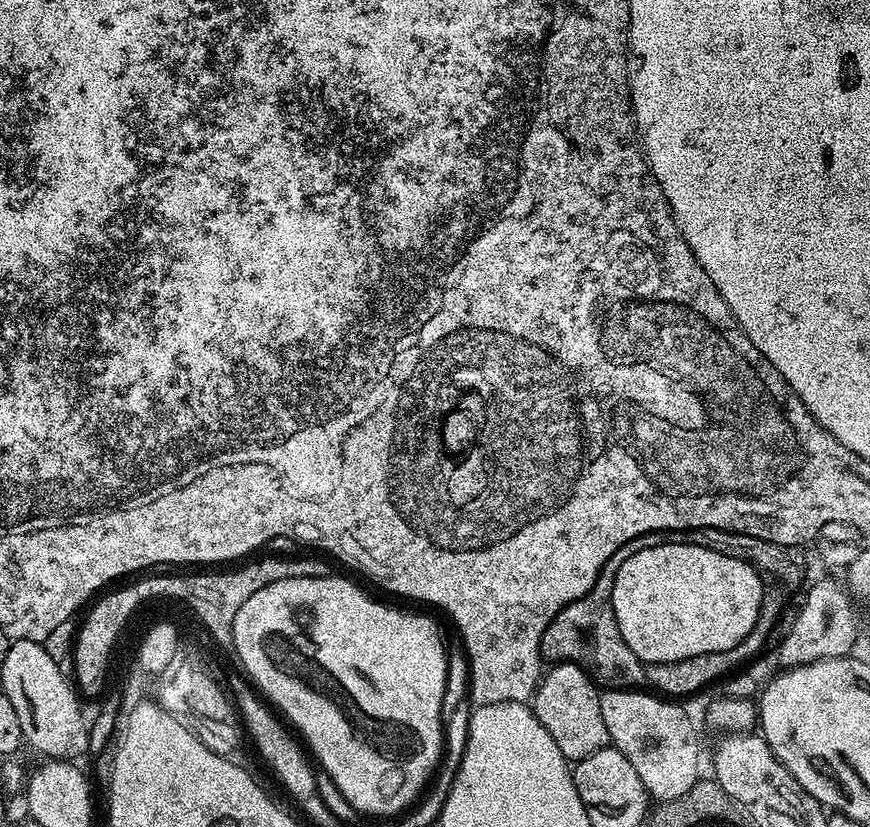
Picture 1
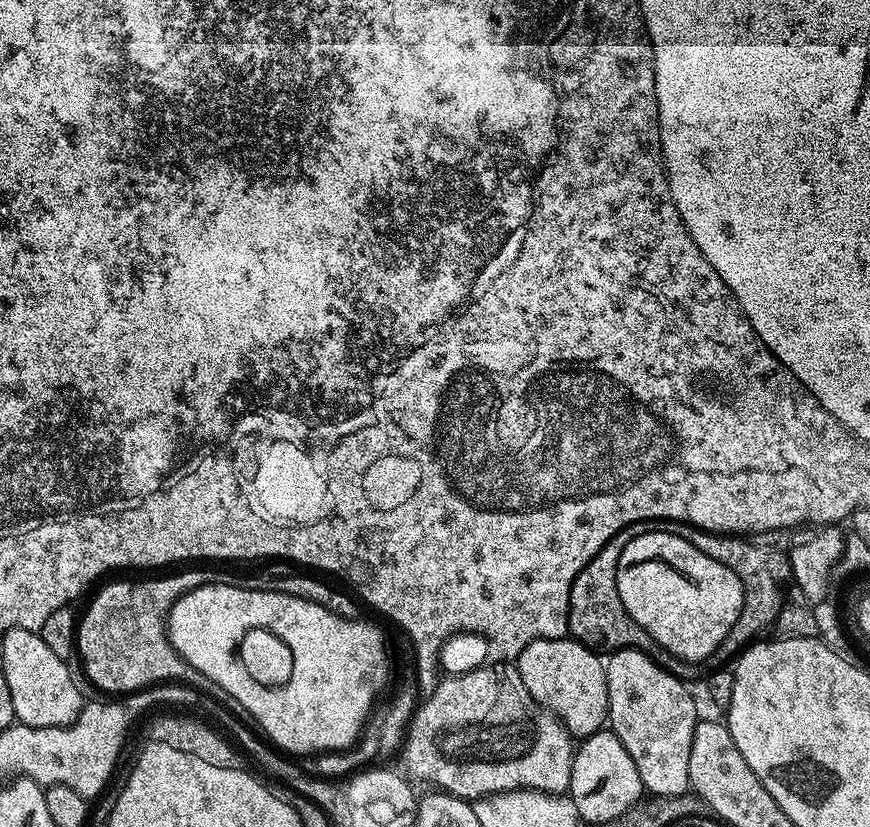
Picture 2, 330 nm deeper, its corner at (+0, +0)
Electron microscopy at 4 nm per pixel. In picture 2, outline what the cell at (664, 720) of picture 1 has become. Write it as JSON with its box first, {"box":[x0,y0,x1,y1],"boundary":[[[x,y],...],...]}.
{"box":[606,648,696,796],"boundary":[[[618,648],[607,657],[606,686],[608,687],[608,719],[610,731],[626,746],[626,754],[634,758],[638,766],[638,778],[642,778],[645,793],[653,796],[682,796],[689,791],[690,746],[696,729],[694,702],[690,702],[688,684],[661,668],[648,652],[636,648]]]}

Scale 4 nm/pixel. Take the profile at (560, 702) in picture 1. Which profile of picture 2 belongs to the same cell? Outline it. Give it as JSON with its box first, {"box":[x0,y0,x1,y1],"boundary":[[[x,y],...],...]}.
{"box":[514,638,608,738],"boundary":[[[546,638],[530,642],[514,660],[522,686],[530,690],[534,702],[556,713],[576,738],[593,736],[605,727],[608,719],[605,661],[595,655],[591,647],[576,639]]]}

